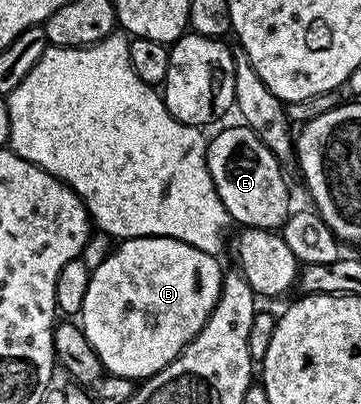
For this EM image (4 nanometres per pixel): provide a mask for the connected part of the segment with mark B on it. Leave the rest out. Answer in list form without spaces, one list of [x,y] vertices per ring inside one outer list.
[[[132,236],[119,244],[122,245],[118,249],[114,248],[93,265],[80,313],[80,327],[109,375],[141,382],[177,360],[196,334],[200,334],[220,299],[224,268],[218,265],[219,257],[215,253],[196,250],[196,246],[188,246],[188,242],[176,238]]]

